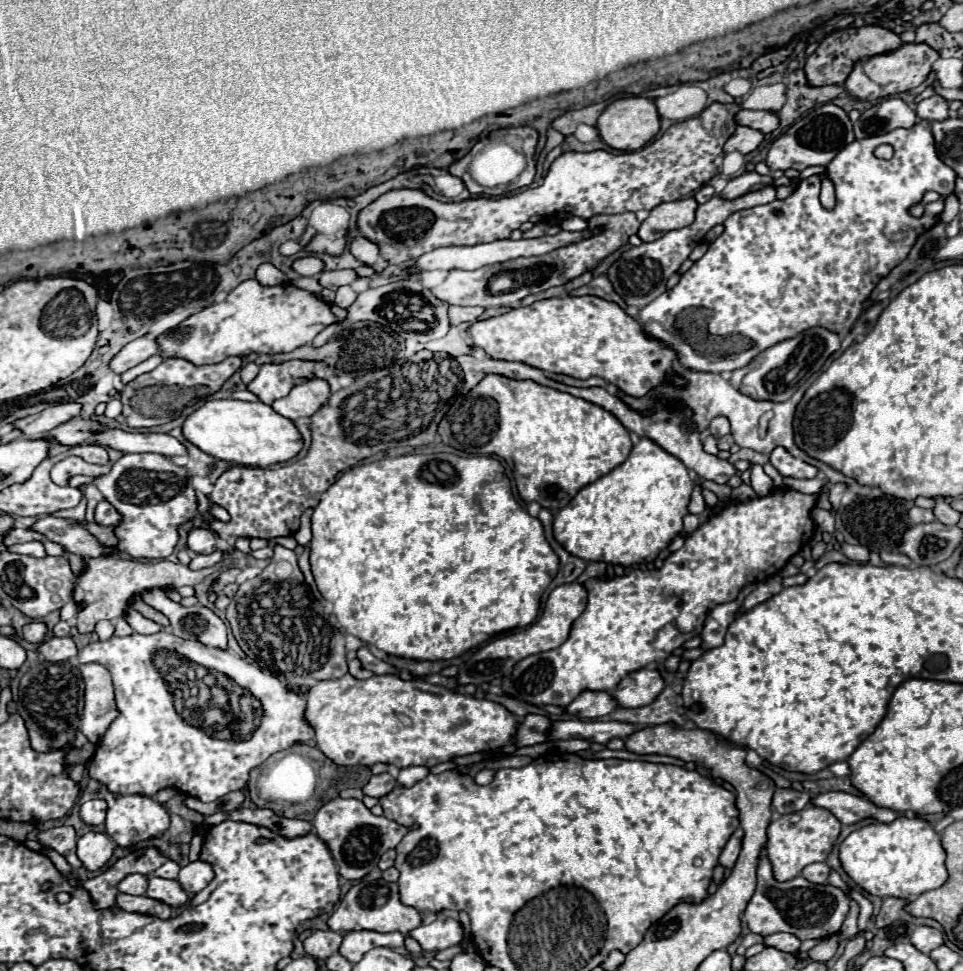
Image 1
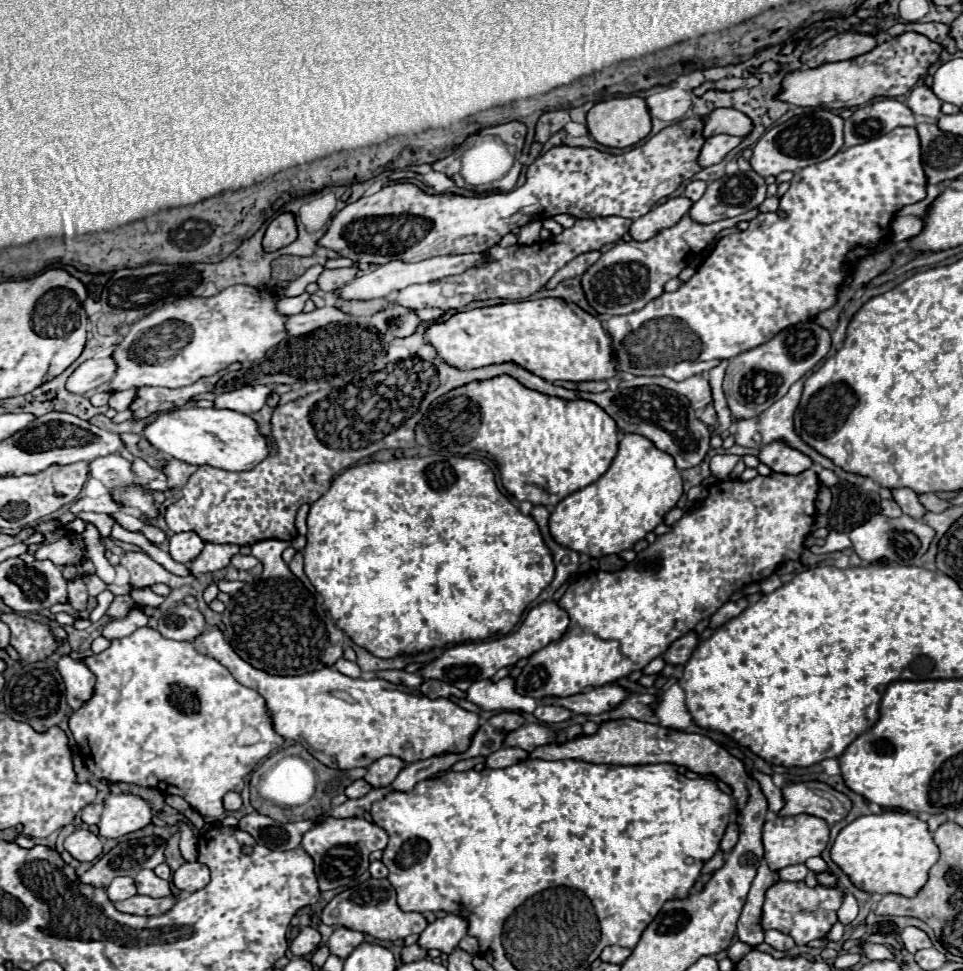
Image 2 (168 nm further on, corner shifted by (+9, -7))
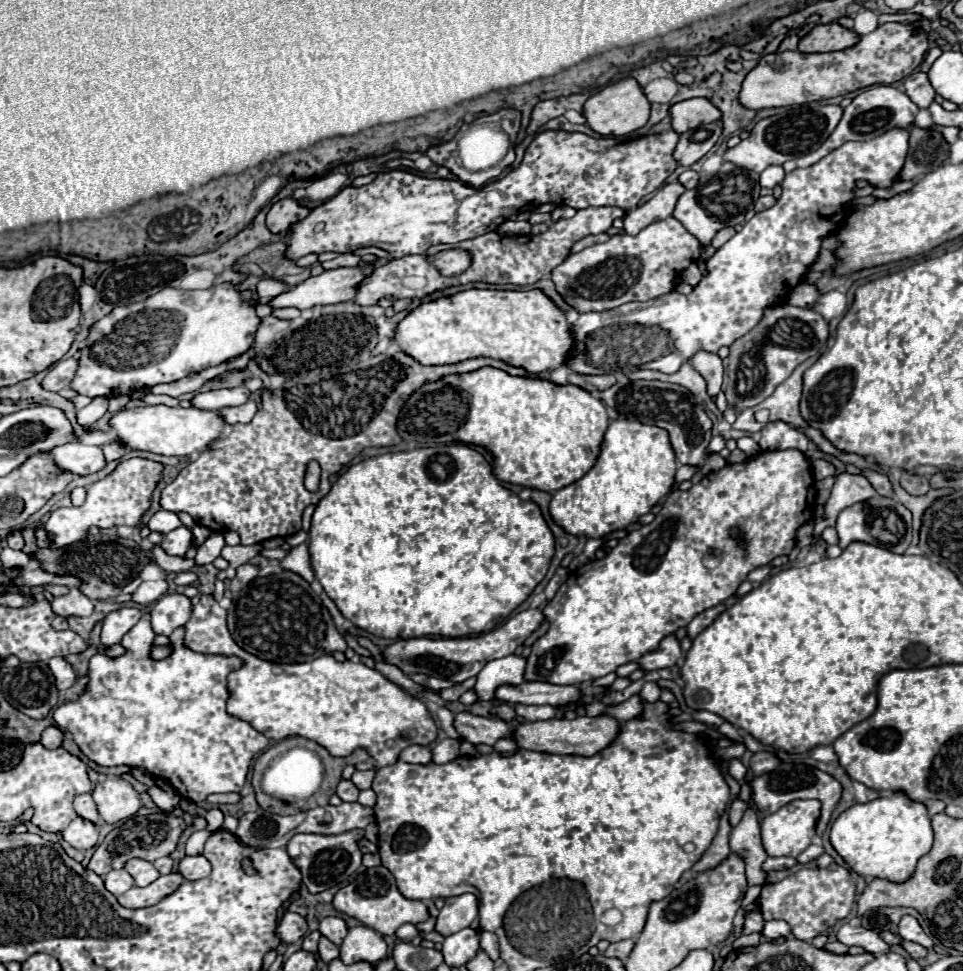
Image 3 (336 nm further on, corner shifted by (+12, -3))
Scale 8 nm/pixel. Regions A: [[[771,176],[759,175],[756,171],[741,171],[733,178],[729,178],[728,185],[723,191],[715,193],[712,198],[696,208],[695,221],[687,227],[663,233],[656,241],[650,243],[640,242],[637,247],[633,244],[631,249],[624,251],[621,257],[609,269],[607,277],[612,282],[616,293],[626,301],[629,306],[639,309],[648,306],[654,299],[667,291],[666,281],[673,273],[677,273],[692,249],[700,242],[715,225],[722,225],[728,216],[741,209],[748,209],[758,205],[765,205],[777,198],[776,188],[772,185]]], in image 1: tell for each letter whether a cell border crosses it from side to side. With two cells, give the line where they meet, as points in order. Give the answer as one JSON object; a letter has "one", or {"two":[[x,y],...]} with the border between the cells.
{"A":{"two":[[771,184],[730,199],[718,194]]}}

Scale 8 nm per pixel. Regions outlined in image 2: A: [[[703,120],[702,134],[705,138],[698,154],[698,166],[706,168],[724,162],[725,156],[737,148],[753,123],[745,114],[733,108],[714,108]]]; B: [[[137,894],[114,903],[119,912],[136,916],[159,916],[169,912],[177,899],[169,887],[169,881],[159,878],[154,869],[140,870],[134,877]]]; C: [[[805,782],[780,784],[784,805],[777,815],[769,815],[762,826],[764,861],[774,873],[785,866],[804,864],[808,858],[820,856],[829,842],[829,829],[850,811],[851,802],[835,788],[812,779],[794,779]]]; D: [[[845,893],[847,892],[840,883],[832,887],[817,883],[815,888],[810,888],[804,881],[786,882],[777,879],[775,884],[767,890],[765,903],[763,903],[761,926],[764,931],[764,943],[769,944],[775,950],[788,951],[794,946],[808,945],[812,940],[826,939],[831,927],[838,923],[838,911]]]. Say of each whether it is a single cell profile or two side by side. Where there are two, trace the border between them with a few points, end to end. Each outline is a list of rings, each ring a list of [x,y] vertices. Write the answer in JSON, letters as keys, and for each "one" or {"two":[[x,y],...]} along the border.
{"A":{"two":[[705,138],[718,133],[737,135],[742,138]]},"B":{"two":[[137,893],[152,897],[171,894]]},"C":{"two":[[777,815],[790,816],[797,813],[810,813],[821,817],[830,826]]},"D":{"two":[[764,931],[766,929],[778,929],[786,933],[796,945]]}}

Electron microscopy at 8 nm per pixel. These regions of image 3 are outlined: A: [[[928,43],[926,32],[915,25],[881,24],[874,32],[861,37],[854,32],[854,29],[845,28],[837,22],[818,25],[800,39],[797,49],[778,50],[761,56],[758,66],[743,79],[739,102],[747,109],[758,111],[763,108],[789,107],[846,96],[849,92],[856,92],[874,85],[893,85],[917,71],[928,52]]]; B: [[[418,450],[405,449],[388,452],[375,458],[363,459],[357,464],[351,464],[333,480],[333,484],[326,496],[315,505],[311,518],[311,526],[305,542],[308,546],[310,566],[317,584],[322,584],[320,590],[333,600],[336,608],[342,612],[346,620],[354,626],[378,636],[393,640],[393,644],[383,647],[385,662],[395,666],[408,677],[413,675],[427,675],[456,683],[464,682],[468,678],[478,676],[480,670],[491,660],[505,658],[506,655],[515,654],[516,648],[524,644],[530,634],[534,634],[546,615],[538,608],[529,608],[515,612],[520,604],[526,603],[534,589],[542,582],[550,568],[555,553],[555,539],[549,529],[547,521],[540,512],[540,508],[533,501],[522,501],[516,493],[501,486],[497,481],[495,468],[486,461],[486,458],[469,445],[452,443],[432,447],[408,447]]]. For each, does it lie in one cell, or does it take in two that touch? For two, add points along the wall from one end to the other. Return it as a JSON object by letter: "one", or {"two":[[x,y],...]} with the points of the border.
{"A":{"two":[[861,37],[854,45],[836,51],[803,53],[797,48]]},"B":{"two":[[513,614],[497,627],[479,634],[459,637],[421,636],[397,639],[395,641]]}}

